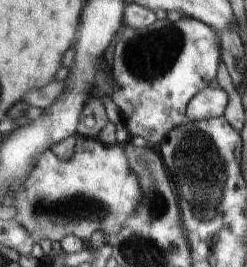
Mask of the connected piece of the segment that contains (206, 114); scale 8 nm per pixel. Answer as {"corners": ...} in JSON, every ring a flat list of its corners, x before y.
{"corners":[[210,88,203,90,189,106,188,114,191,120,207,120,223,116,231,104,231,94,225,88]]}

